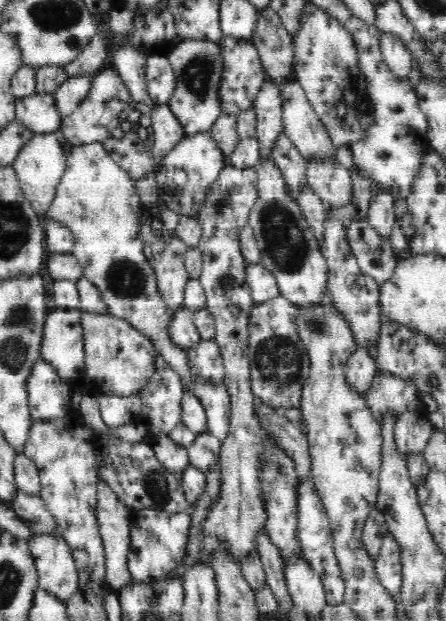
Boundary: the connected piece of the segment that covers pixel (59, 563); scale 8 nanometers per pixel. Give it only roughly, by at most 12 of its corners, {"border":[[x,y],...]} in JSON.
{"border":[[60,529],[27,540],[38,586],[65,603],[79,586]]}

